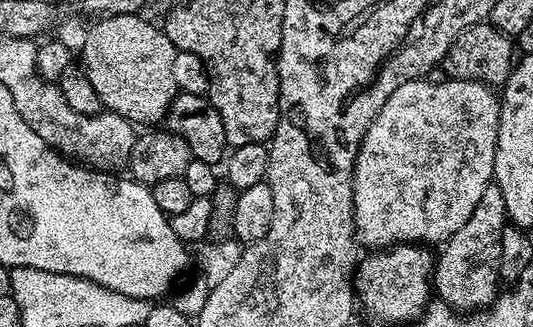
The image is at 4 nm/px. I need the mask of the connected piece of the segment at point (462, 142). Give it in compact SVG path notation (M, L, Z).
M424 77L405 81L401 89L396 89L389 96L389 101L385 101L376 116L373 117L364 137L360 142L359 151L356 154L355 168L352 173L352 205L353 217L355 219L355 238L360 244L363 243L367 249L386 249L394 247L396 243L414 243L416 245L442 245L447 242L448 237L457 233L465 221L469 221L469 213L473 213L473 208L477 201L481 201L481 193L493 181L495 174L495 154L497 153L497 129L499 128L499 104L500 96L495 95L490 86L468 79L444 78L444 83L430 83L430 78Z

